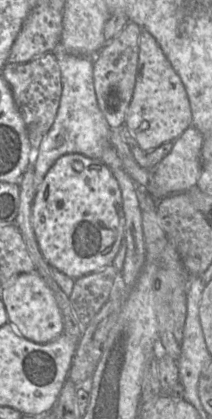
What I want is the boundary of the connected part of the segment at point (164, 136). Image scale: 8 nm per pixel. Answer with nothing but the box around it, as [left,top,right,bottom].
[124,30,192,152]

